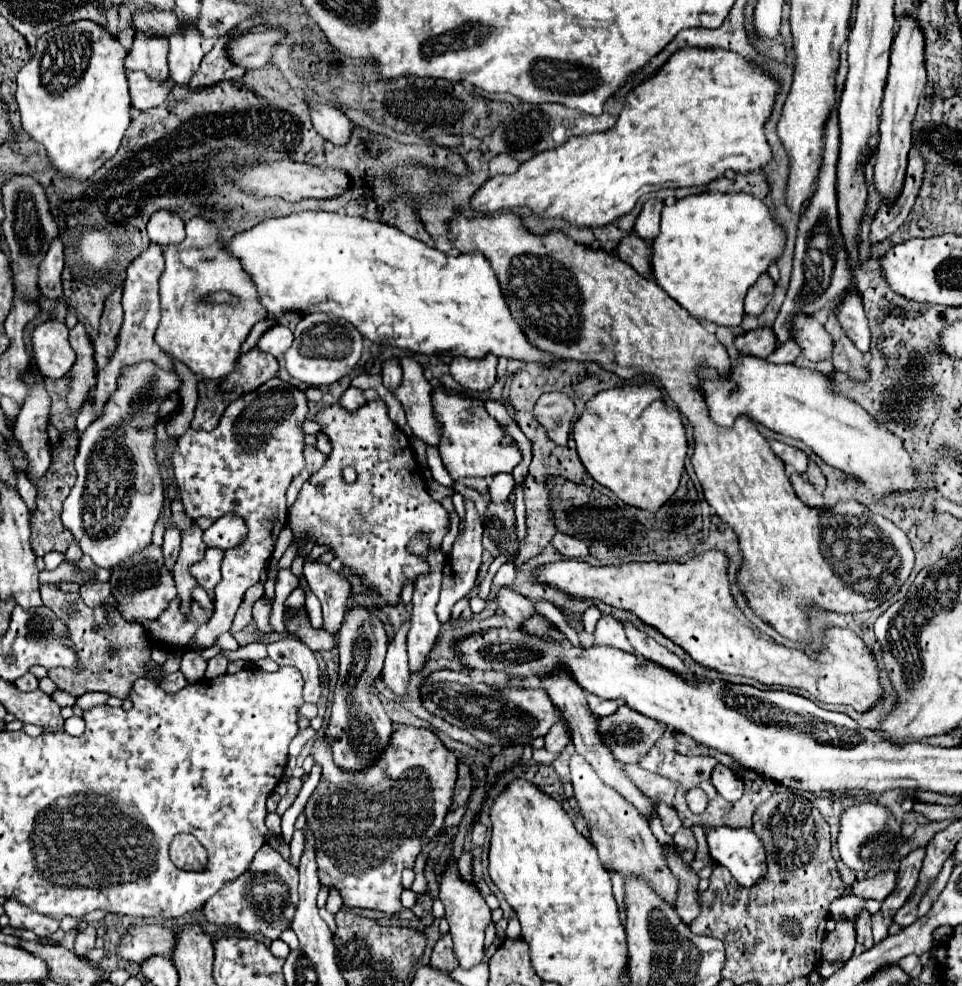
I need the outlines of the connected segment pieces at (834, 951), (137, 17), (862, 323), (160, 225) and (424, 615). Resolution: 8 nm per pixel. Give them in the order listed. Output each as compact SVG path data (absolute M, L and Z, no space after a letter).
M837 920L835 932L829 932L823 942L823 958L829 962L847 962L855 948L855 926L851 920Z
M139 10L133 14L133 24L139 32L147 32L155 36L169 36L179 30L179 16L177 12L163 12L163 10Z
M853 288L847 290L843 304L837 308L837 318L855 347L861 352L867 352L869 350L869 325L863 312L861 296Z
M169 210L153 212L153 216L147 222L147 234L155 244L161 244L161 246L179 244L185 238L183 220Z
M417 536L417 540L413 540L413 544L409 544L409 552L417 554L417 556L425 556L425 560L429 560L429 572L425 576L417 576L415 580L415 592L413 592L413 612L411 612L411 630L409 630L409 638L407 638L407 652L409 652L409 668L413 672L421 670L421 666L425 664L429 650L435 644L435 638L441 630L441 622L437 620L435 614L435 604L439 600L439 588L441 588L441 570L443 570L443 550L433 550L429 548L429 540L425 540L425 536Z

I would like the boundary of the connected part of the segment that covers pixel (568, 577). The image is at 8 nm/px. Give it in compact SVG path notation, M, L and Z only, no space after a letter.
M709 550L701 556L695 556L693 560L685 562L685 564L679 564L679 562L629 562L629 564L623 564L623 566L591 566L587 562L581 562L581 560L561 560L561 562L553 562L553 564L545 564L541 566L539 570L535 570L533 574L535 582L539 584L547 584L547 586L553 586L561 592L565 592L567 596L575 598L575 600L599 600L603 604L609 604L617 610L627 610L627 612L633 612L641 622L645 622L647 626L659 630L665 638L669 638L671 642L675 642L677 646L681 646L697 664L709 668L709 670L717 670L721 674L739 674L739 676L747 676L747 678L755 678L757 682L765 684L765 686L785 686L785 688L803 688L807 692L811 692L815 696L815 700L819 702L825 702L825 704L847 704L847 706L853 706L857 712L869 712L883 696L883 686L879 682L879 668L877 668L877 662L875 662L875 656L871 652L871 648L853 632L853 630L847 630L847 628L831 628L825 632L825 650L817 654L817 658L809 658L805 652L799 652L799 650L793 650L793 648L785 648L781 644L775 644L767 634L763 634L759 628L755 628L747 618L745 614L737 608L733 596L731 596L731 586L729 586L729 580L727 580L727 556L723 552L717 552L717 550Z

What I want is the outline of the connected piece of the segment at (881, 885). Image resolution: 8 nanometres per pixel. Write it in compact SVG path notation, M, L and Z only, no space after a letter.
M885 870L885 872L879 872L877 876L873 876L873 878L867 878L867 880L853 884L851 892L857 894L859 898L863 898L863 900L871 898L871 900L883 902L895 890L895 884L897 884L897 872Z

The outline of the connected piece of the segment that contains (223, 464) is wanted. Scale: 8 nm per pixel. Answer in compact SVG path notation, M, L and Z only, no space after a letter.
M271 378L261 388L231 402L213 432L189 428L179 438L177 450L173 452L173 466L187 516L197 520L201 516L239 514L249 528L247 540L223 554L223 578L215 588L215 614L209 624L201 626L195 638L205 648L215 644L219 634L231 630L245 590L259 582L261 570L269 564L277 536L287 522L287 486L305 468L305 434L301 430L305 416L305 392L279 378Z

